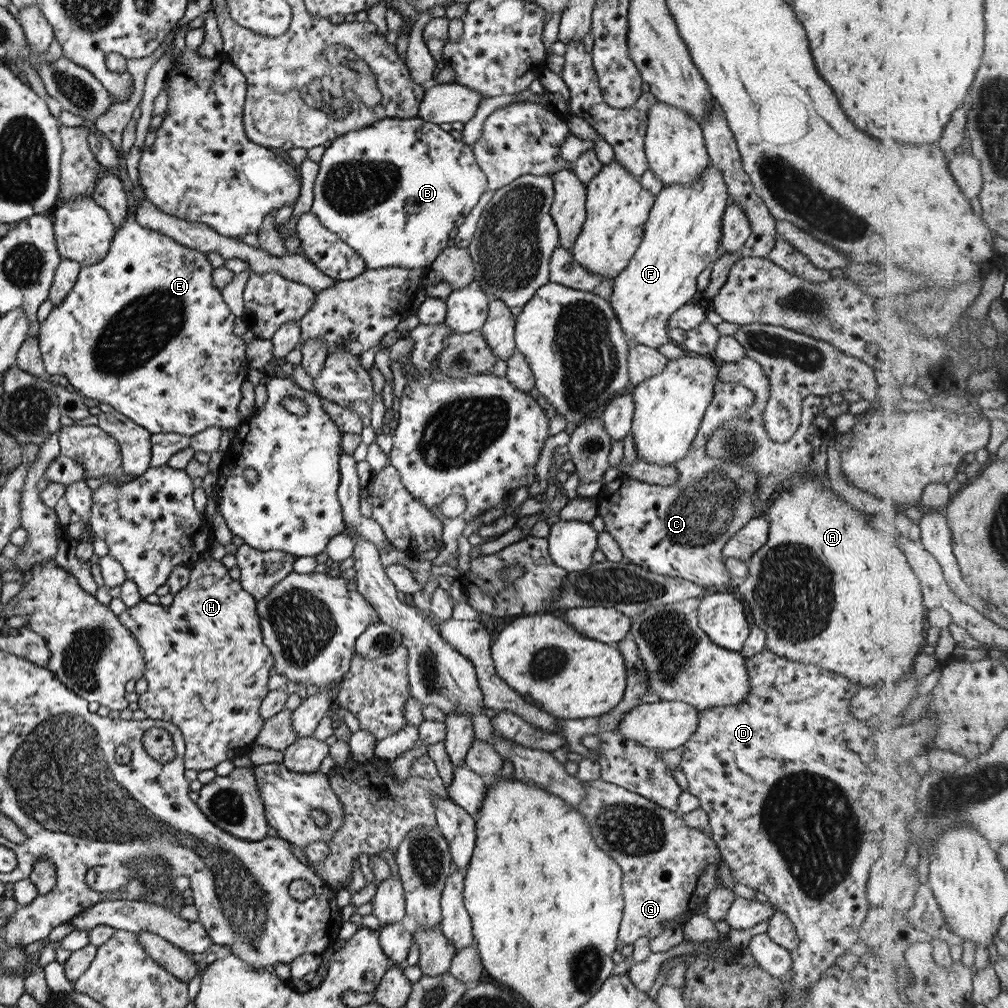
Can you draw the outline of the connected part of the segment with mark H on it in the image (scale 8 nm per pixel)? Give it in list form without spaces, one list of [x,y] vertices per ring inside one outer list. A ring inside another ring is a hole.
[[[210,556],[201,558],[189,566],[190,575],[188,583],[173,595],[173,601],[167,606],[150,604],[144,600],[139,601],[135,606],[123,610],[118,615],[119,624],[127,628],[131,638],[139,644],[141,656],[143,656],[143,679],[147,682],[147,690],[137,700],[139,710],[142,710],[147,718],[151,720],[164,720],[174,724],[180,730],[184,742],[183,768],[194,770],[199,773],[201,770],[213,769],[217,764],[224,761],[231,761],[234,757],[243,753],[244,749],[254,742],[258,730],[262,727],[263,719],[259,716],[259,705],[268,694],[268,675],[273,670],[273,658],[271,652],[261,644],[261,632],[259,632],[259,617],[256,611],[256,601],[245,592],[238,580],[233,580],[227,573],[227,568],[216,559]]]

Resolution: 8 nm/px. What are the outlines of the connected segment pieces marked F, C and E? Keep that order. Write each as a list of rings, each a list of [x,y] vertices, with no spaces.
[[[710,164],[703,170],[701,178],[691,186],[664,186],[654,196],[653,206],[649,210],[647,221],[643,226],[641,242],[633,253],[627,266],[612,278],[611,296],[608,303],[619,321],[625,338],[634,340],[637,345],[645,345],[656,349],[661,344],[670,341],[666,332],[667,321],[685,303],[689,303],[698,296],[695,279],[699,272],[707,268],[721,253],[719,225],[727,205],[727,194],[721,174]]]
[[[716,381],[713,387],[712,399],[704,410],[698,428],[697,436],[686,455],[673,464],[678,472],[676,483],[667,486],[647,484],[630,479],[627,476],[618,476],[602,485],[595,496],[596,515],[601,516],[604,530],[607,531],[617,543],[623,559],[636,564],[657,575],[680,578],[697,586],[707,586],[708,592],[721,593],[731,589],[729,573],[723,565],[725,557],[721,549],[723,545],[753,517],[763,513],[768,502],[761,502],[758,495],[758,476],[737,467],[723,459],[712,459],[706,455],[704,449],[706,440],[713,431],[725,426],[732,418],[742,416],[754,403],[754,392],[737,383]]]
[[[127,212],[123,224],[114,232],[107,254],[95,264],[80,267],[73,288],[67,292],[63,302],[53,307],[38,326],[36,338],[47,376],[60,374],[63,381],[69,382],[76,390],[75,394],[79,391],[85,398],[109,404],[115,411],[131,419],[131,422],[145,428],[150,435],[173,432],[191,437],[209,426],[235,430],[243,422],[237,416],[237,404],[241,400],[239,386],[246,380],[249,364],[245,354],[246,344],[232,331],[234,316],[223,303],[220,290],[212,285],[212,270],[206,253],[187,248],[169,236],[138,226],[134,214]]]

